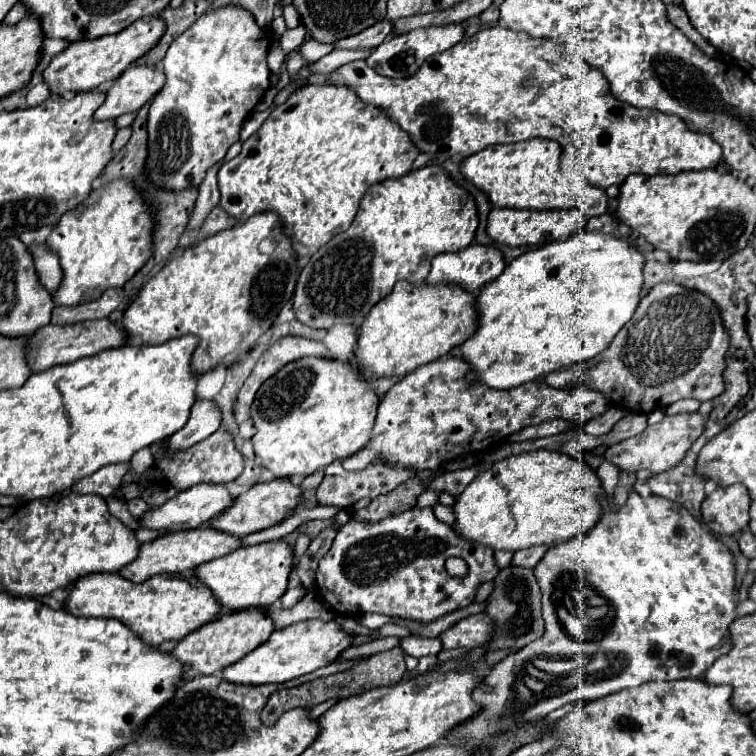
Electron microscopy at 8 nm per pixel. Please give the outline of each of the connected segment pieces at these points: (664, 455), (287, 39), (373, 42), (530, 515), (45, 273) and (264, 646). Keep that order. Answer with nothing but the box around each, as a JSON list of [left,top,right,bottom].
[[608,412,704,472],[280,26,306,54],[334,20,392,50],[452,450,602,552],[32,244,62,292],[222,620,352,684]]

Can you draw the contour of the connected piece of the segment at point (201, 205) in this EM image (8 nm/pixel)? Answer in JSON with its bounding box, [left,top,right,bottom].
[186,164,220,230]

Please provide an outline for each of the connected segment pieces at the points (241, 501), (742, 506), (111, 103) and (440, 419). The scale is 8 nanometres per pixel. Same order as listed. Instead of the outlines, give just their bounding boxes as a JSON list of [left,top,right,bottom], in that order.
[[206,480,300,538],[702,486,750,536],[94,66,164,120],[342,356,608,470]]

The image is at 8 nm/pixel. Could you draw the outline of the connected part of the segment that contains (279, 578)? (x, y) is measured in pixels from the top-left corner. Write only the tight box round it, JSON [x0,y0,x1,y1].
[194,540,294,612]

